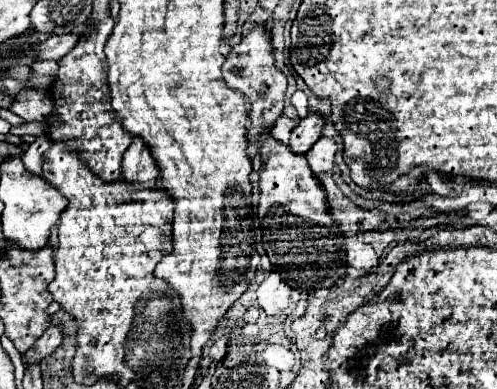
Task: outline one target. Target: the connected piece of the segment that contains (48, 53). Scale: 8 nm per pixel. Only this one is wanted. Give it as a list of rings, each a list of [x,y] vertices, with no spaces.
[[[64,34],[64,36],[50,36],[42,44],[38,44],[38,60],[60,60],[78,44],[78,34]]]

